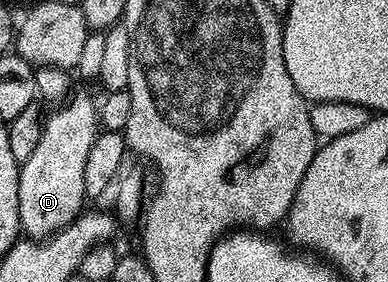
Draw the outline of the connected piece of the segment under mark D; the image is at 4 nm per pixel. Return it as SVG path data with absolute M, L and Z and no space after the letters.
M73 96L63 105L53 108L52 114L44 117L42 139L38 139L37 149L20 165L18 179L18 215L23 236L28 239L47 239L57 231L72 224L85 208L84 184L86 183L86 158L90 156L90 147L101 132L100 115L97 102L88 97Z

